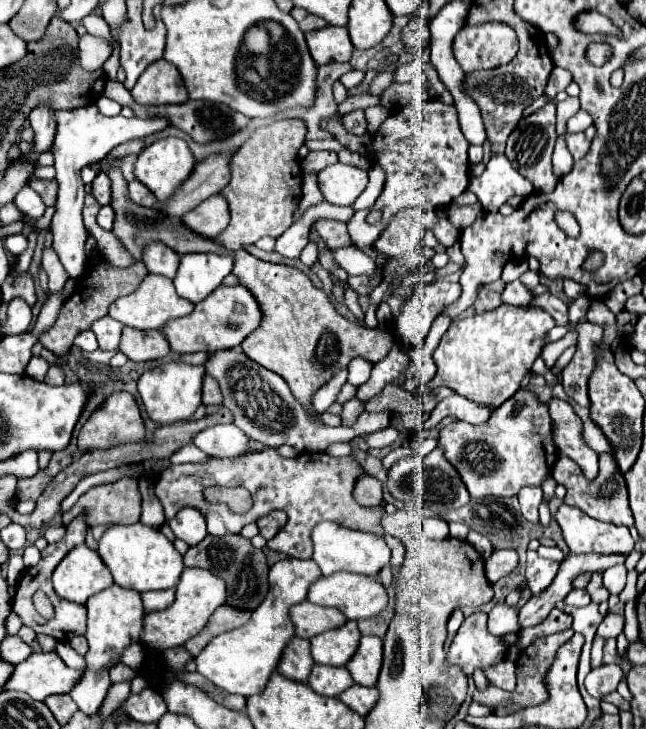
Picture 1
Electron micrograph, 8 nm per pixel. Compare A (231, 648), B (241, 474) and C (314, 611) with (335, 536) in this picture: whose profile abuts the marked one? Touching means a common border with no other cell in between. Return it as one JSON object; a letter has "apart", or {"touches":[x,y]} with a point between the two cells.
{"A":{"touches":[317,565]},"B":{"touches":[338,525]},"C":"apart"}

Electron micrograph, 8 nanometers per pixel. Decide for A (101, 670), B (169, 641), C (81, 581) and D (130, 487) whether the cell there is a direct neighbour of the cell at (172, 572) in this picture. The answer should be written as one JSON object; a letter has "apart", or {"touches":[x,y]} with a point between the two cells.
{"A":{"touches":[126,587]},"B":{"touches":[179,577]},"C":{"touches":[106,565]},"D":{"touches":[124,524]}}

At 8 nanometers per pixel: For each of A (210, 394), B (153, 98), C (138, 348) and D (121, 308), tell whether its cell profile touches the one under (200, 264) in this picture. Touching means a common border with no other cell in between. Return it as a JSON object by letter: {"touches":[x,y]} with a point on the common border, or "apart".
{"A":"apart","B":"apart","C":"apart","D":{"touches":[180,295]}}

